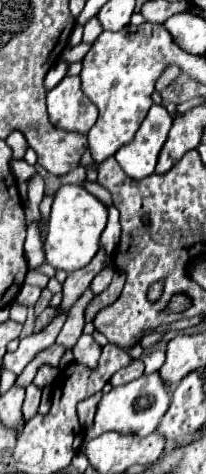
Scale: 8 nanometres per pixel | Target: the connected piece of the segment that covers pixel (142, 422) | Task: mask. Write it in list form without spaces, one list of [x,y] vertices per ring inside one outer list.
[[[159,372],[153,374],[143,374],[141,378],[117,386],[111,392],[103,394],[99,406],[97,406],[97,414],[95,414],[95,422],[93,426],[87,430],[91,438],[101,436],[103,432],[119,432],[119,434],[135,434],[135,436],[147,436],[151,432],[157,430],[163,414],[167,412],[171,404],[171,394],[169,388],[165,386],[165,382],[161,380]]]

